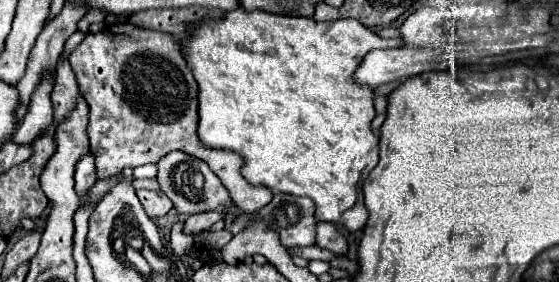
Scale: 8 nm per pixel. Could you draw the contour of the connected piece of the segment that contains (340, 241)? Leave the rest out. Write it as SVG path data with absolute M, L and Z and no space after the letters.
M318 222L316 224L316 246L326 248L334 254L344 254L348 248L346 238L330 222Z

